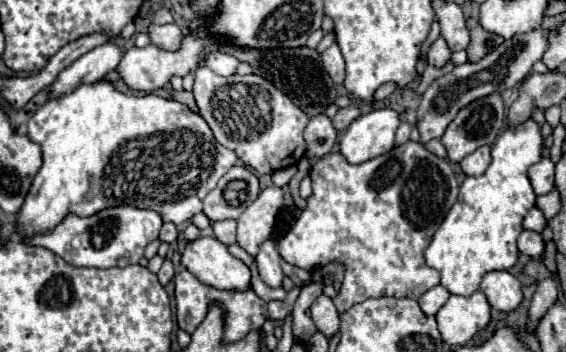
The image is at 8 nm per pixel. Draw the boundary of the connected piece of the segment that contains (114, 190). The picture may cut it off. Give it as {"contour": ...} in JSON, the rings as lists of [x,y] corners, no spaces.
{"contour":[[[107,79],[79,85],[71,93],[47,99],[27,121],[27,135],[41,145],[43,167],[17,213],[17,229],[21,233],[45,233],[69,213],[89,217],[125,201],[141,209],[159,211],[165,221],[181,225],[201,211],[203,197],[237,163],[237,155],[219,145],[203,117],[187,105],[157,95],[125,95]]]}

